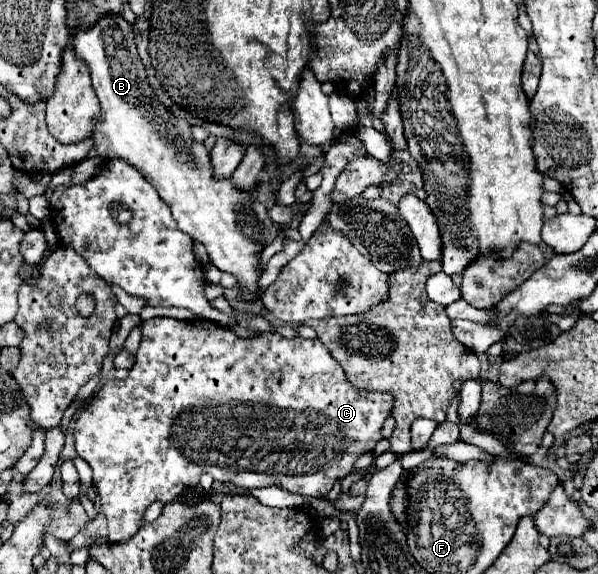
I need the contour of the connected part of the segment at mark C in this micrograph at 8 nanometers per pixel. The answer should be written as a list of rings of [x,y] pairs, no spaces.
[[[155,317],[155,319],[143,321],[141,331],[143,331],[141,347],[135,353],[135,363],[129,371],[129,377],[125,381],[107,381],[99,389],[99,393],[93,395],[85,411],[79,415],[77,427],[75,427],[77,455],[83,457],[93,469],[93,485],[97,489],[97,495],[101,499],[101,509],[109,525],[109,541],[115,541],[115,543],[127,541],[139,531],[141,517],[153,501],[171,503],[183,489],[195,487],[203,473],[213,475],[215,481],[233,483],[239,487],[253,489],[253,487],[277,485],[303,497],[323,497],[329,493],[335,479],[341,479],[353,471],[351,467],[361,453],[371,451],[375,447],[375,443],[381,439],[381,427],[389,411],[393,409],[393,401],[389,393],[367,393],[367,391],[359,393],[359,389],[355,389],[347,381],[341,365],[331,357],[329,349],[319,339],[313,339],[313,341],[301,339],[301,337],[285,339],[279,333],[261,333],[253,339],[243,339],[243,337],[237,337],[231,329],[221,327],[207,319],[179,321],[171,317]]]

